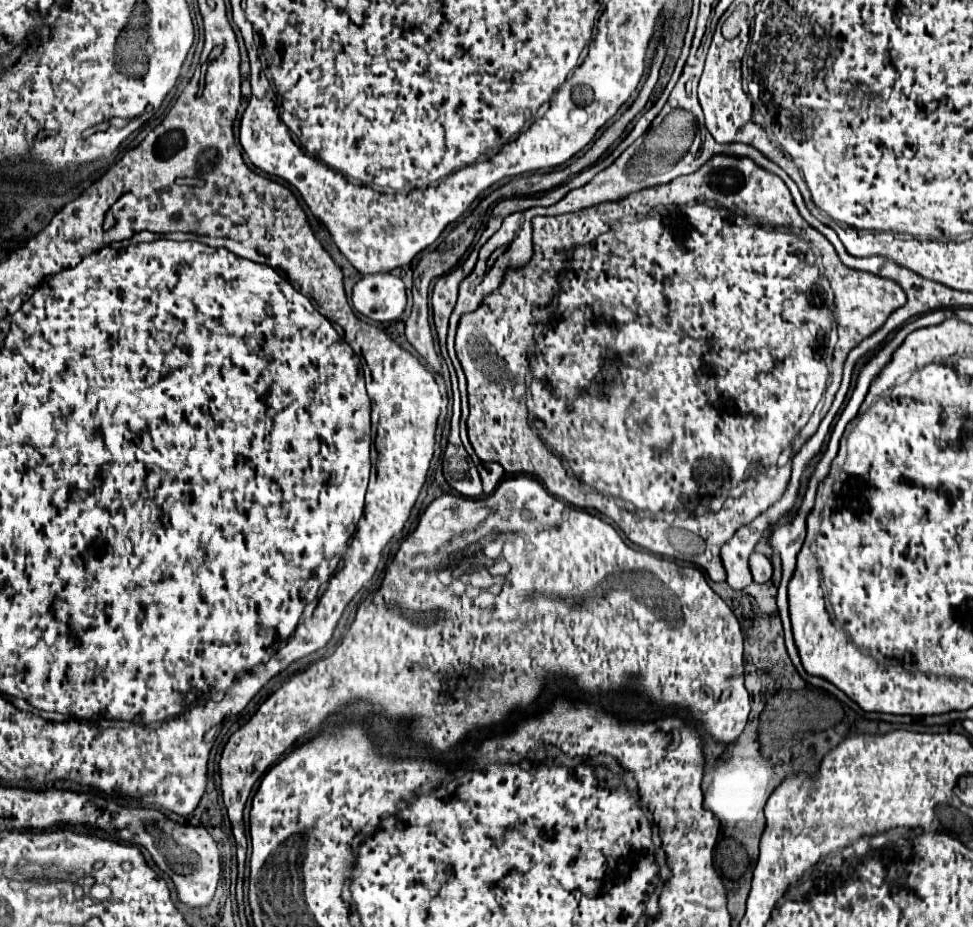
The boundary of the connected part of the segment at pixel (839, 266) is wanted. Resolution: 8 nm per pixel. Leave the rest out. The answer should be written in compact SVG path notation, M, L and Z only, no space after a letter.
M823 236L817 238L819 244L819 254L823 256L823 266L825 266L825 276L831 282L831 288L835 292L835 318L839 318L837 322L837 332L839 332L839 340L833 352L833 384L827 388L827 396L823 402L823 410L827 412L827 408L831 406L831 396L837 390L839 382L841 382L841 374L843 374L843 362L847 358L847 354L867 336L871 336L873 332L877 332L887 318L891 316L891 312L895 312L897 308L901 308L907 302L907 294L903 292L903 288L891 280L891 278L881 278L877 274L871 272L861 272L861 270L851 270L847 266L843 266L843 262L839 260L835 248L831 246L831 242Z

